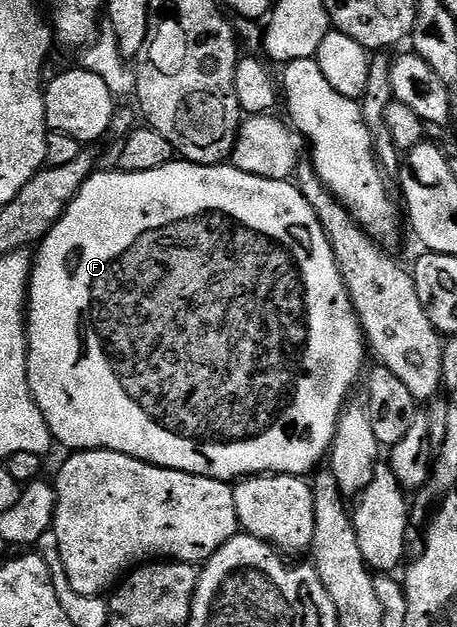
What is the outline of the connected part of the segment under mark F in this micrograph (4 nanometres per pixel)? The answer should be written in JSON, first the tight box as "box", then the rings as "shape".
{"box":[27,161,365,481],"shape":[[[172,161],[161,169],[149,169],[149,173],[129,173],[112,169],[112,171],[96,170],[85,181],[85,185],[75,194],[75,199],[67,206],[67,212],[53,225],[53,229],[38,244],[39,256],[36,254],[31,268],[31,286],[27,288],[27,376],[29,389],[45,417],[51,430],[51,438],[56,444],[64,443],[77,451],[116,451],[132,455],[155,467],[164,467],[174,471],[184,471],[190,475],[200,475],[210,479],[224,481],[242,481],[257,475],[298,475],[307,477],[320,466],[319,462],[328,458],[331,444],[335,442],[335,431],[339,427],[339,416],[348,402],[347,394],[351,386],[359,379],[359,370],[363,367],[363,349],[365,338],[358,313],[350,299],[350,291],[343,283],[341,269],[335,260],[334,251],[327,233],[318,220],[317,213],[310,207],[309,201],[299,192],[294,182],[286,179],[264,179],[250,175],[232,165],[216,165],[202,167],[200,163]]]}

